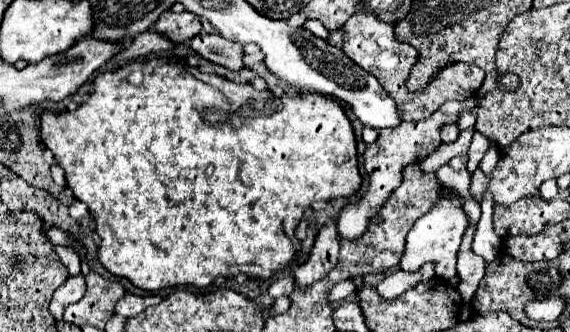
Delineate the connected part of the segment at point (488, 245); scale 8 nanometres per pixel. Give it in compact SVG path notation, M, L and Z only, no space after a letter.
M489 194L483 196L481 202L481 218L477 222L477 230L475 230L475 240L473 240L473 252L479 254L481 258L485 258L485 262L491 262L493 258L499 256L501 250L501 238L493 232L493 224L491 224L491 214L493 214L493 200Z

